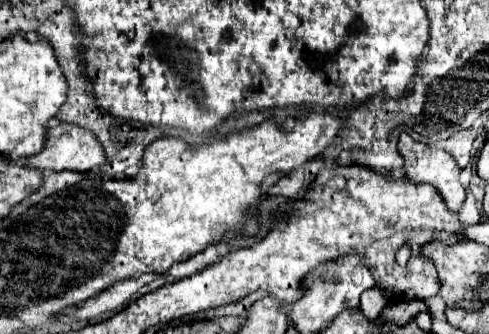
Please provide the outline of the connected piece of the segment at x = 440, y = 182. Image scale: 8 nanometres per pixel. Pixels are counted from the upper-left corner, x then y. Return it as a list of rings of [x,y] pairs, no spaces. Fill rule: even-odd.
[[[400,134],[400,142],[398,142],[398,150],[400,154],[404,156],[404,170],[406,170],[406,176],[414,182],[428,182],[428,184],[434,184],[438,190],[442,190],[442,196],[446,200],[446,206],[452,210],[452,212],[458,212],[462,202],[466,200],[466,190],[464,186],[460,184],[460,172],[462,168],[458,166],[456,158],[446,152],[446,150],[440,150],[440,148],[432,148],[432,146],[426,146],[422,142],[416,142],[410,134]]]

